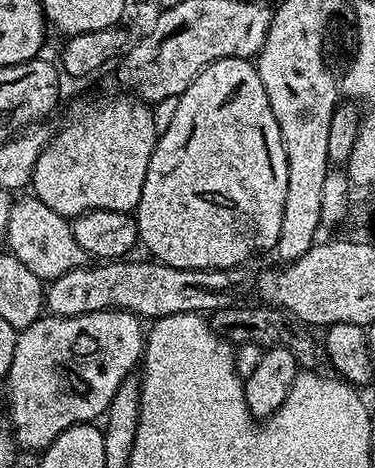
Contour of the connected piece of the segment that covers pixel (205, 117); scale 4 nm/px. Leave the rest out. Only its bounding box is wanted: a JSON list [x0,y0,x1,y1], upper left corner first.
[135,57,287,269]

